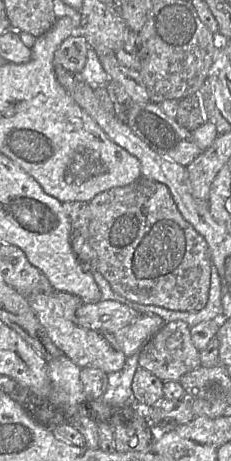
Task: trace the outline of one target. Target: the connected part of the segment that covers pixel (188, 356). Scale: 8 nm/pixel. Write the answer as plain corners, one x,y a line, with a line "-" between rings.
182,320
165,323
139,352
139,366
165,381
179,381
187,372
201,366
200,351
191,339
191,327

